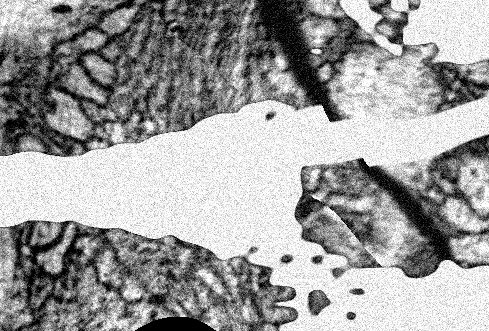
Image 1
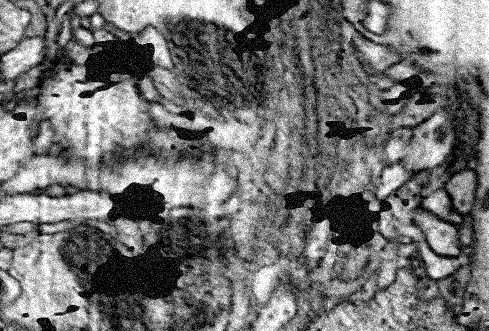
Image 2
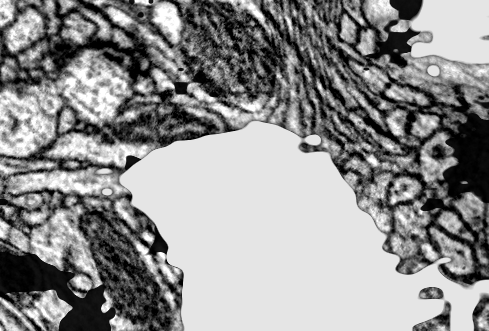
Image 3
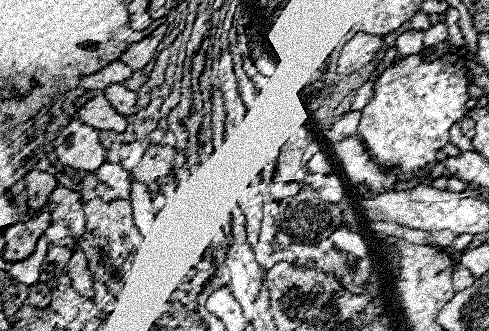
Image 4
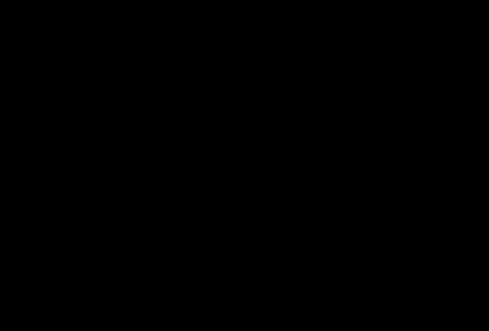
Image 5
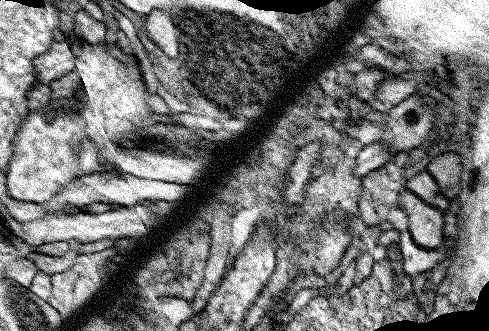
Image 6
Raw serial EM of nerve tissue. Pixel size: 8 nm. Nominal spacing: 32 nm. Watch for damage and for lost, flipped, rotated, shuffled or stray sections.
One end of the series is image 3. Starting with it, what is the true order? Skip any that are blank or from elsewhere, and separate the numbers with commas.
3, 6, 2, 4, 1

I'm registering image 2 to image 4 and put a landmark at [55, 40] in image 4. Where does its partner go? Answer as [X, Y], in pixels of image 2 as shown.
[459, 45]

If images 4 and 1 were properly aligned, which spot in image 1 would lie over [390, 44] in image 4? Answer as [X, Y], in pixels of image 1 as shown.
[347, 30]

